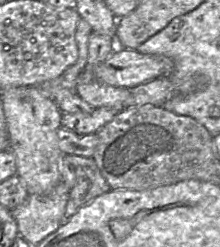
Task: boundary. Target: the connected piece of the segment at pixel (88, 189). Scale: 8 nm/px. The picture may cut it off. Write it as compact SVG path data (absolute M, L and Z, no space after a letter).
M66 155L75 166L76 182L69 191L64 219L70 218L79 208L111 190L92 157Z

